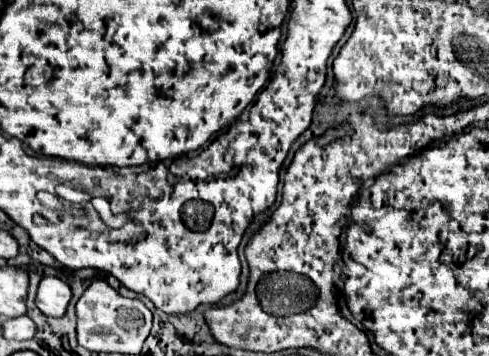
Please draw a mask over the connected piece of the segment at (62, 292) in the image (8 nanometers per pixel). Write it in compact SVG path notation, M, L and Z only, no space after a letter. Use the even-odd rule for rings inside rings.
M46 276L46 278L42 278L42 282L38 286L36 306L46 316L60 318L60 316L64 316L70 298L72 298L72 290L70 290L70 286L66 282L62 282L60 278Z

